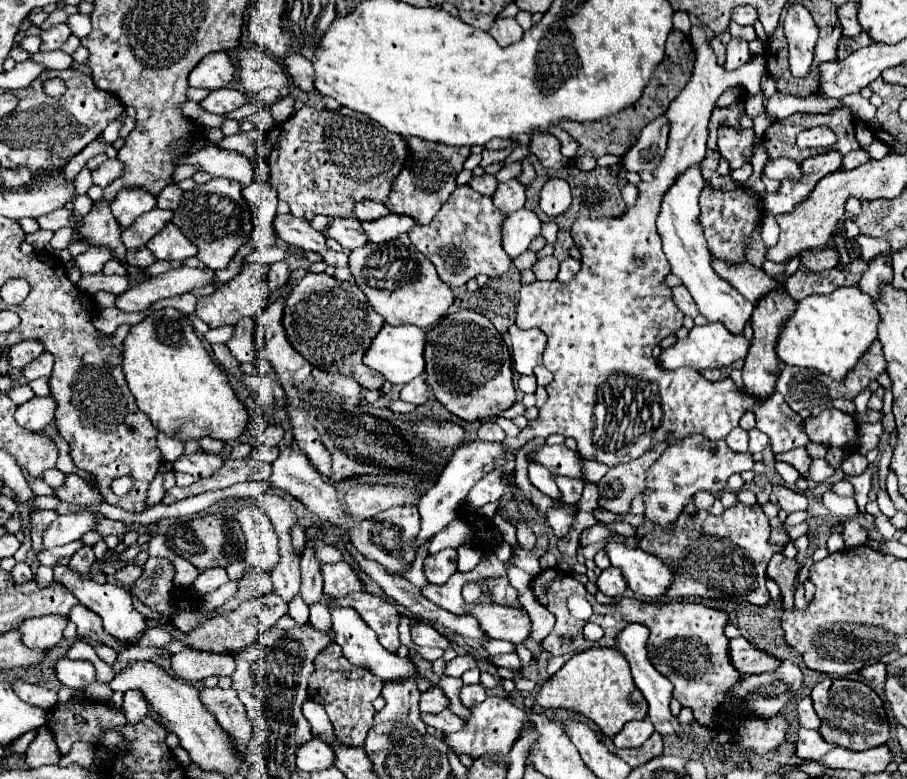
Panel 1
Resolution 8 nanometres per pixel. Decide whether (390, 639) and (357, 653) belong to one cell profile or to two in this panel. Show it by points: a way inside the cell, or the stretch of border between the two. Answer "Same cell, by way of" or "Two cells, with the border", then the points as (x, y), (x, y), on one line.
Two cells, with the border (332, 601), (341, 606), (345, 605), (355, 608), (367, 623), (367, 626), (377, 633), (379, 642), (387, 650), (396, 652)

